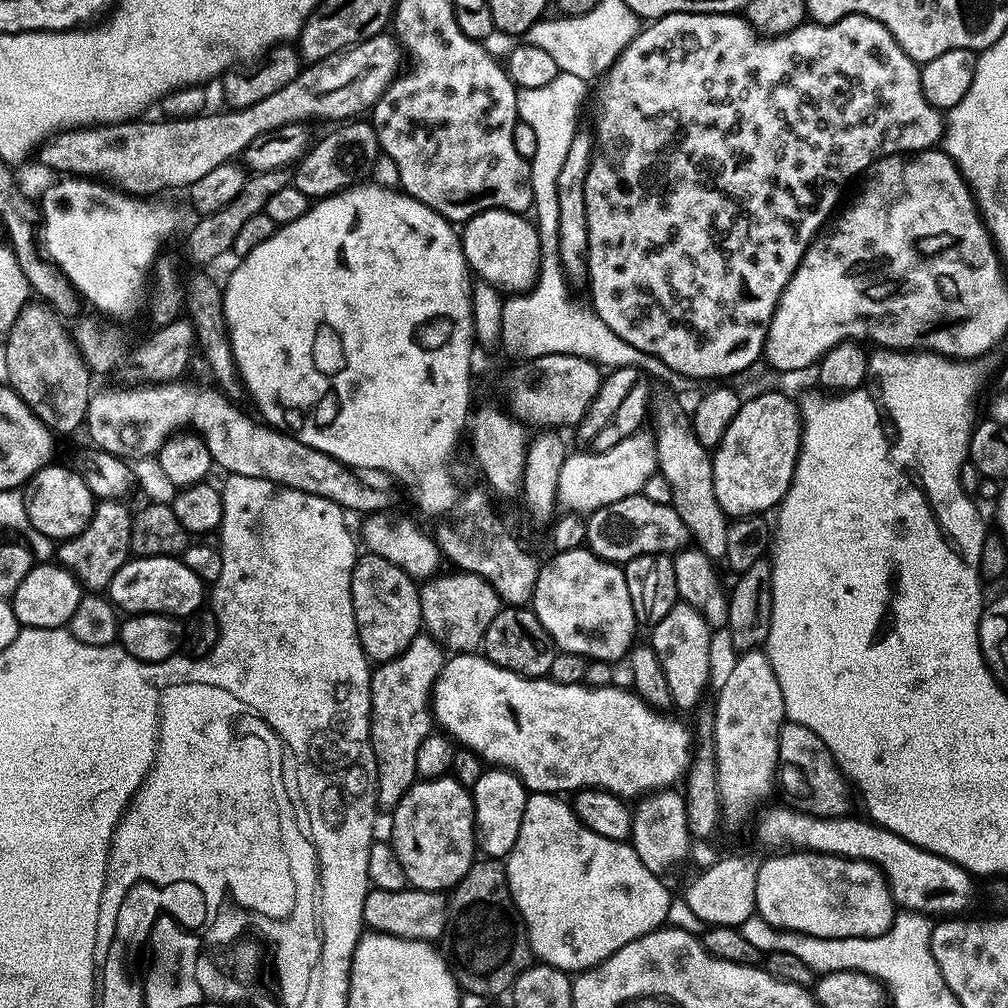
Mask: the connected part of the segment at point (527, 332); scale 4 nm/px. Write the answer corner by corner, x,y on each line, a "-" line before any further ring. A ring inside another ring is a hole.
557,71
545,84
533,88
524,86
516,94
516,115
519,123
530,126
538,141
534,158
530,162
530,186
532,187
531,211
536,212
534,223
540,239
540,276
529,292
512,294
502,306
502,334
499,347
505,348
517,361
542,358
546,354
570,354
591,360
605,369
645,368
647,375
669,375
666,365
658,358
622,342
591,307
579,308
568,294
569,283
560,265
558,254
558,173
566,154
570,154
570,142
578,130
576,119
580,116
580,103
589,85
577,75

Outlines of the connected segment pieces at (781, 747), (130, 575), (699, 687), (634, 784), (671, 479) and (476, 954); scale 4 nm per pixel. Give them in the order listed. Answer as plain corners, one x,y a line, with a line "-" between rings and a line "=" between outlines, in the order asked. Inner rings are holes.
785,722
780,726
778,738
778,784
784,787
784,792
789,796
791,803
799,811
807,812
809,816
822,816
835,818
849,815
853,810
853,789
850,781
836,764
836,759
830,750
806,726
795,722
=
137,556
128,559
118,574
114,574
106,589
106,596
124,614
149,612
187,618
193,612
201,611
203,604
200,603
206,600
206,586
198,574
194,574
194,570
184,565
183,559
174,556
=
678,602
662,618
662,622
651,625
652,640
650,646
662,662
662,671
666,674
666,683
670,685
670,698
678,709
695,709
701,703
704,690
708,688
710,674
710,638
713,629
709,628
706,618
694,610
694,606
=
456,654
445,659
444,668
438,674
436,683
432,686
430,695
430,711
435,723
457,745
469,748
473,754
480,757
485,765
495,766
512,772
523,782
529,793
551,792
553,794
575,794
582,788
602,788
605,792
612,792
621,798
639,798
652,789
660,790
665,786
681,779
683,773
688,771
690,759
690,732
683,728
676,720
671,720
668,714
650,707
646,702
642,702
635,691
624,688
584,688
583,683
559,684
549,678
529,678
519,676
505,668
499,668
494,662
490,662
483,654
=
660,400
657,404
655,401
650,420
651,423
656,423
656,467
672,487
672,507
682,518
682,522
686,522
695,547
713,560
723,561
730,520
725,516
722,506
718,506
718,498
714,498
714,474
709,449
698,442
689,413
683,412
676,400
=
480,858
477,859
470,866
470,870
465,876
459,880
455,888
451,889
450,895
448,896
448,931
447,935
452,936
452,956
450,952
450,963
452,965
452,972
456,976
456,982
460,985
461,989
465,993
473,992
476,995
484,996
487,998
493,998
493,996
500,996
511,989
514,981
523,974
528,967
533,963
534,957
532,954
532,947
528,941
528,931
524,925
524,919
520,916
520,911
516,909
516,903
514,898
510,894
510,886
508,885
508,870
507,867
499,859
496,858

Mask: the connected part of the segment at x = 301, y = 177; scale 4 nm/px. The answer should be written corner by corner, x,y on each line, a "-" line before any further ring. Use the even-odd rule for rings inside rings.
344,122
333,130
329,136
313,143
308,151
300,157
294,168
294,187
302,190
309,198
323,198
350,188
363,181
371,173
372,164
378,155
376,131
371,123

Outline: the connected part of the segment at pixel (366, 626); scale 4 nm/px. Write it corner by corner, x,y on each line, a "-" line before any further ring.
368,552
357,559
350,582
354,602
354,622
360,645
369,661
393,660
422,632
422,606
417,581
394,562

